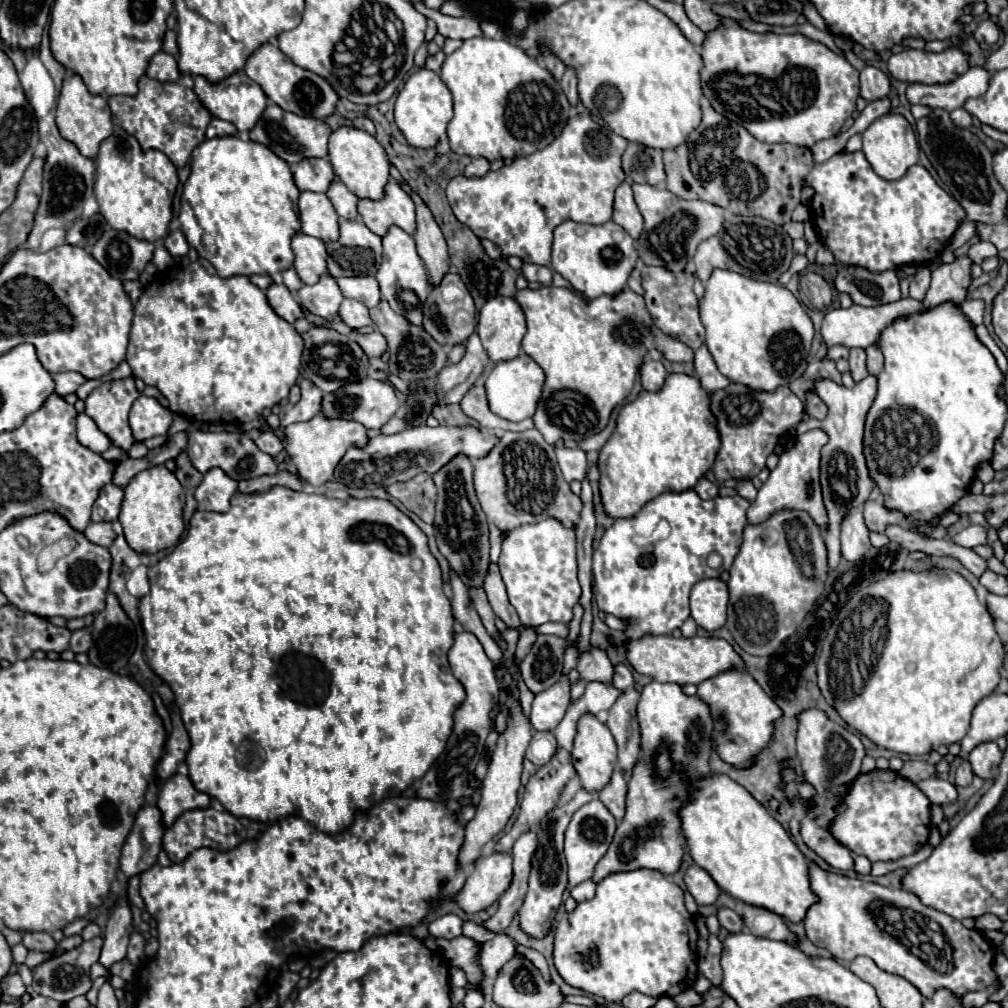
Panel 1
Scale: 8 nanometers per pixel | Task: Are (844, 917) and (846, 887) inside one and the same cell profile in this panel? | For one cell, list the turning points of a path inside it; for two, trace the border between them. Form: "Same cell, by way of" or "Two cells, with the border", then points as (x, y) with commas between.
Same cell, by way of (837, 914)

